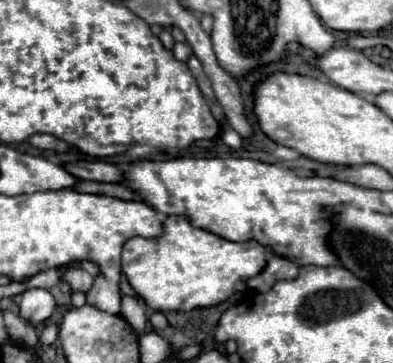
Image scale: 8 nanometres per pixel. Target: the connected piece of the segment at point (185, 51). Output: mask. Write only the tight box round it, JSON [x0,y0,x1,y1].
[173,42,193,62]

